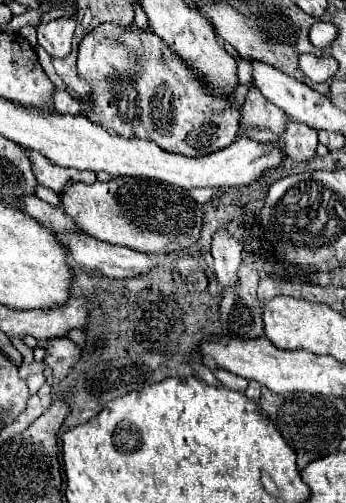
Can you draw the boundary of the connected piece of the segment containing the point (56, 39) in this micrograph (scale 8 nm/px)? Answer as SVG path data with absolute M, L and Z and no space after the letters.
M57 18L37 26L37 40L39 46L45 48L45 52L51 58L65 58L71 52L73 32L75 32L73 18Z

